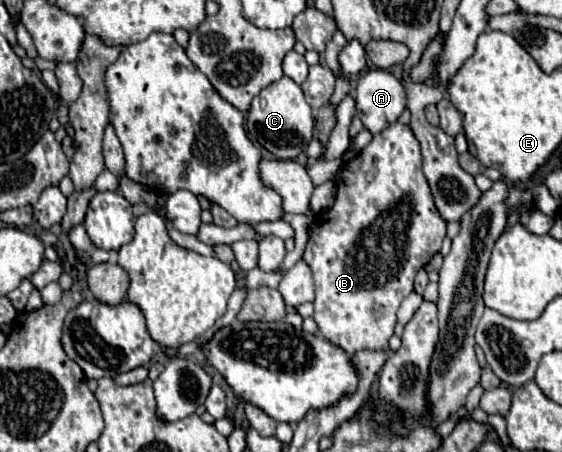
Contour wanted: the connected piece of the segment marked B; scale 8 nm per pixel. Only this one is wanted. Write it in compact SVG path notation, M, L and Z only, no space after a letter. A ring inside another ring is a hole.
M400 121L374 135L370 145L342 165L336 187L336 203L322 215L316 215L304 251L304 259L310 263L314 275L314 321L324 339L340 345L350 355L358 351L384 351L394 335L396 311L402 299L414 289L418 269L442 247L446 221L438 213L422 173L420 145L412 129Z

